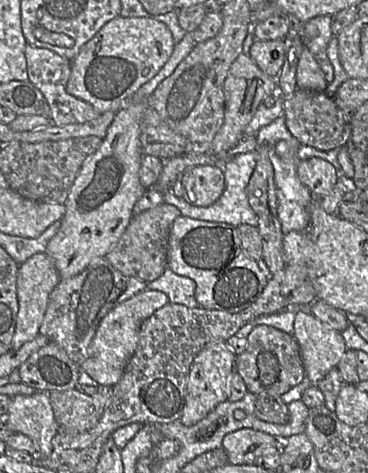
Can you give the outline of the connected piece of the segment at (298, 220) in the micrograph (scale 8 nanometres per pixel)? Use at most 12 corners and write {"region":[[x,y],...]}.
{"region":[[284,115],[255,134],[274,184],[268,206],[283,235],[309,227],[311,192],[297,176],[300,142]]}

